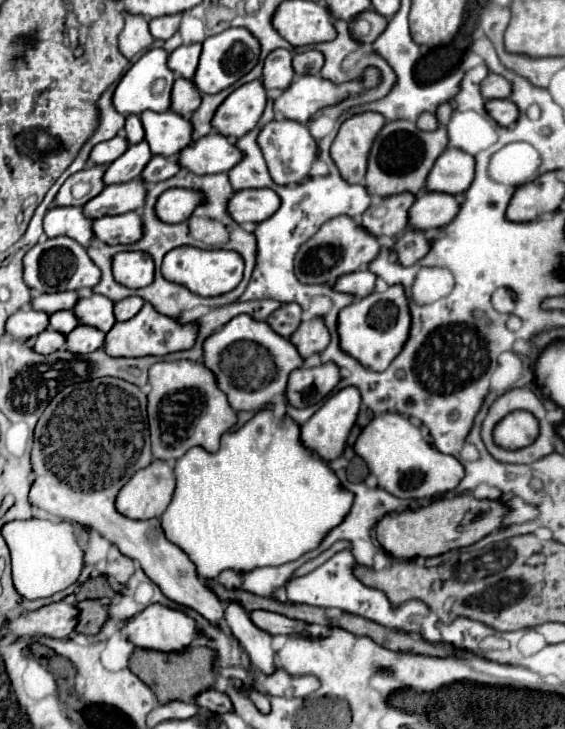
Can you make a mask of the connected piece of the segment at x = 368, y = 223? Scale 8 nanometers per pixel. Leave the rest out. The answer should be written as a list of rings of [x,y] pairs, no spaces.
[[[398,193],[392,197],[372,197],[372,205],[362,215],[362,225],[372,235],[396,235],[408,225],[408,211],[414,203],[414,193]]]

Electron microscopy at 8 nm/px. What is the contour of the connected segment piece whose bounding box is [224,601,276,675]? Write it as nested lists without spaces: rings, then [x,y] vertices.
[[[236,601],[226,607],[224,619],[236,641],[246,651],[250,663],[264,675],[272,675],[276,671],[276,651],[272,649],[272,635],[254,627],[246,611]]]

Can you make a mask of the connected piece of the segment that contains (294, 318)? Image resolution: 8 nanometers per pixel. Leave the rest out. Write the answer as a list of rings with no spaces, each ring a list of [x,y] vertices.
[[[286,303],[278,311],[274,311],[274,315],[270,315],[270,319],[266,321],[278,335],[290,337],[302,321],[302,309],[298,307],[298,303]]]

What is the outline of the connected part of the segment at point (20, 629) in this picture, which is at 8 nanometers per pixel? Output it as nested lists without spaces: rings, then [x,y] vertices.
[[[58,601],[40,607],[36,611],[18,615],[14,619],[8,619],[4,623],[4,629],[16,637],[48,635],[54,639],[66,639],[74,631],[76,619],[78,619],[78,609],[74,605]]]

